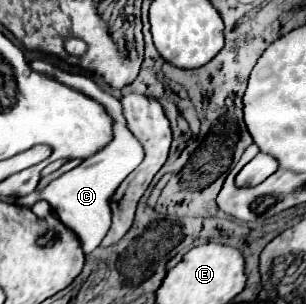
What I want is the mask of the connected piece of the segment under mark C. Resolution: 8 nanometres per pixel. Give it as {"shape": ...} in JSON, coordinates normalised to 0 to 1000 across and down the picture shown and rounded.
{"shape":[[[141,194],[108,201],[101,220],[108,220],[108,234],[127,234],[127,240],[141,240],[154,253],[180,253],[193,273],[206,273],[206,280],[219,280],[232,293],[252,293],[258,306],[310,326],[317,339],[330,339],[343,352],[343,365],[356,365],[356,378],[369,391],[369,457],[330,497],[317,497],[310,510],[271,523],[245,556],[232,556],[232,563],[206,569],[199,582],[173,589],[141,622],[114,622],[108,635],[56,655],[56,668],[62,674],[82,674],[82,681],[101,681],[114,661],[147,655],[180,688],[186,714],[225,753],[239,753],[252,766],[252,780],[265,786],[271,826],[278,832],[297,832],[304,819],[324,813],[324,799],[337,793],[337,780],[356,760],[356,740],[363,740],[363,674],[356,674],[356,655],[369,648],[369,635],[382,628],[382,615],[402,602],[402,589],[461,543],[461,530],[474,516],[467,510],[467,484],[448,464],[448,451],[415,424],[408,385],[395,372],[395,339],[376,319],[363,319],[356,306],[343,306],[297,260],[284,260],[271,247],[239,247],[239,240],[199,234],[193,220],[167,214],[160,201],[141,201]]]}

